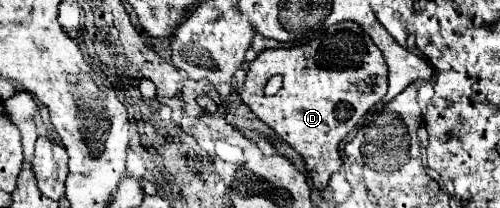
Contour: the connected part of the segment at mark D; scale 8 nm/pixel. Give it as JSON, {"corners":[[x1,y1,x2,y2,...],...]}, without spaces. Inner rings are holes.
{"corners":[[340,22,332,26,332,36,316,38,310,44,294,46,294,48,266,48,262,50,254,62,246,68,246,82,240,88,240,98,250,110,266,122,270,128,276,130,306,162,306,170,310,172,312,184,316,190,324,190,328,184,330,174,340,170,342,158,338,152,340,140,356,128,358,120,378,102,384,98,388,90,388,66,378,50,378,46,362,32,362,28,354,22],[282,74,284,84,274,96,266,96,264,86,270,76]]}

